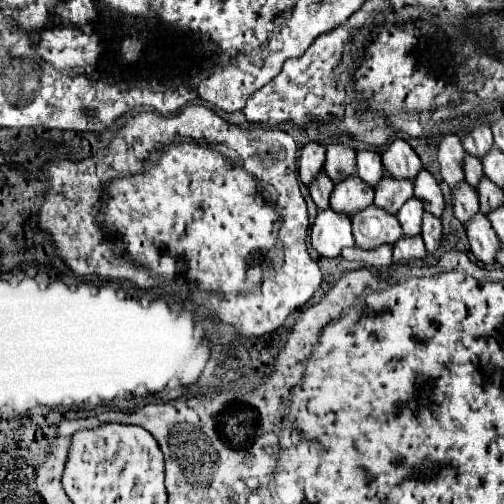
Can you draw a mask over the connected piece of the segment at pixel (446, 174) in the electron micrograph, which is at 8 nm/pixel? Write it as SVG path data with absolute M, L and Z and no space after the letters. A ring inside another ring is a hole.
M441 135L437 147L437 161L441 165L441 177L451 189L455 187L455 183L463 181L463 155L465 149L457 135Z

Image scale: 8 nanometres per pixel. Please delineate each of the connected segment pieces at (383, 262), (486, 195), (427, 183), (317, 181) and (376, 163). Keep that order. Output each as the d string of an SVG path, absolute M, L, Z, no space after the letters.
M379 245L375 249L361 249L361 247L345 247L341 251L345 259L359 261L367 267L375 267L377 271L385 271L393 261L391 261L391 247L389 245Z
M485 175L479 179L477 193L479 193L479 203L481 203L483 215L485 215L487 211L491 211L491 207L503 205L503 189L497 187L495 183L491 183L491 179L487 179Z
M421 169L415 177L415 197L423 201L425 205L425 211L433 213L433 215L441 215L445 203L443 203L443 193L435 181L435 177L427 171L427 169Z
M321 169L321 171L317 173L317 177L313 179L313 183L309 185L309 193L311 193L311 197L313 197L313 201L317 203L319 209L323 209L323 207L329 205L329 195L331 195L331 191L333 191L333 181L331 181L331 177L325 173L325 169Z
M357 151L357 175L375 185L383 177L383 163L377 151Z

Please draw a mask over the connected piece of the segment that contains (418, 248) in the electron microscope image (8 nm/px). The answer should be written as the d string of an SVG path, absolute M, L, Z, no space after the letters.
M403 235L399 243L393 243L393 261L395 263L409 263L411 259L421 259L425 257L425 245L421 235Z

